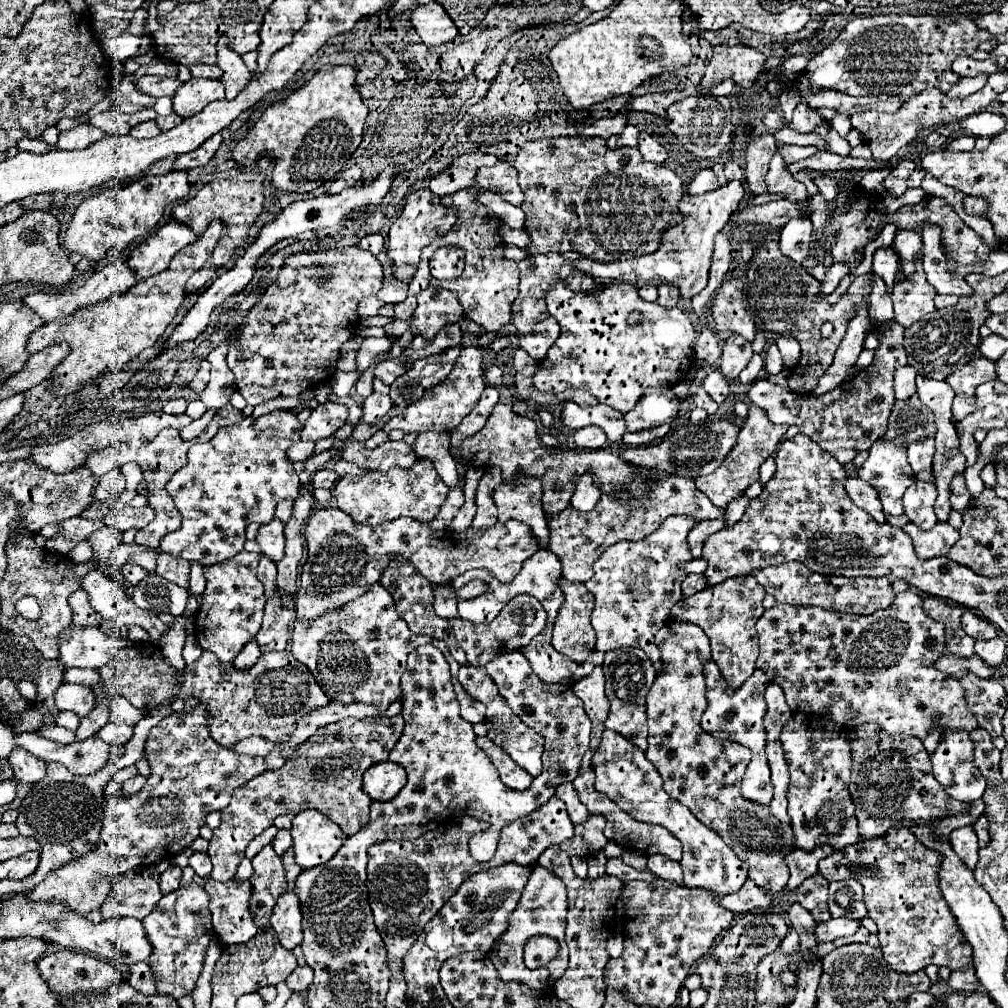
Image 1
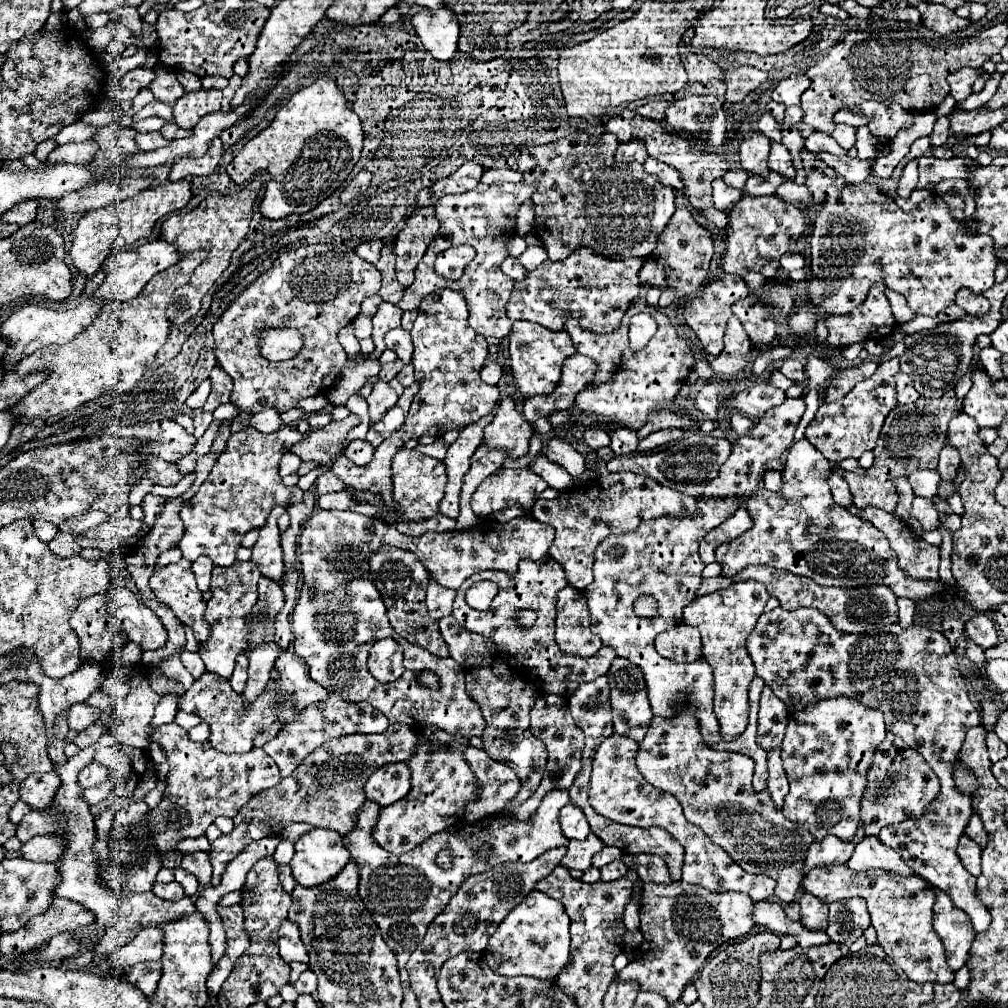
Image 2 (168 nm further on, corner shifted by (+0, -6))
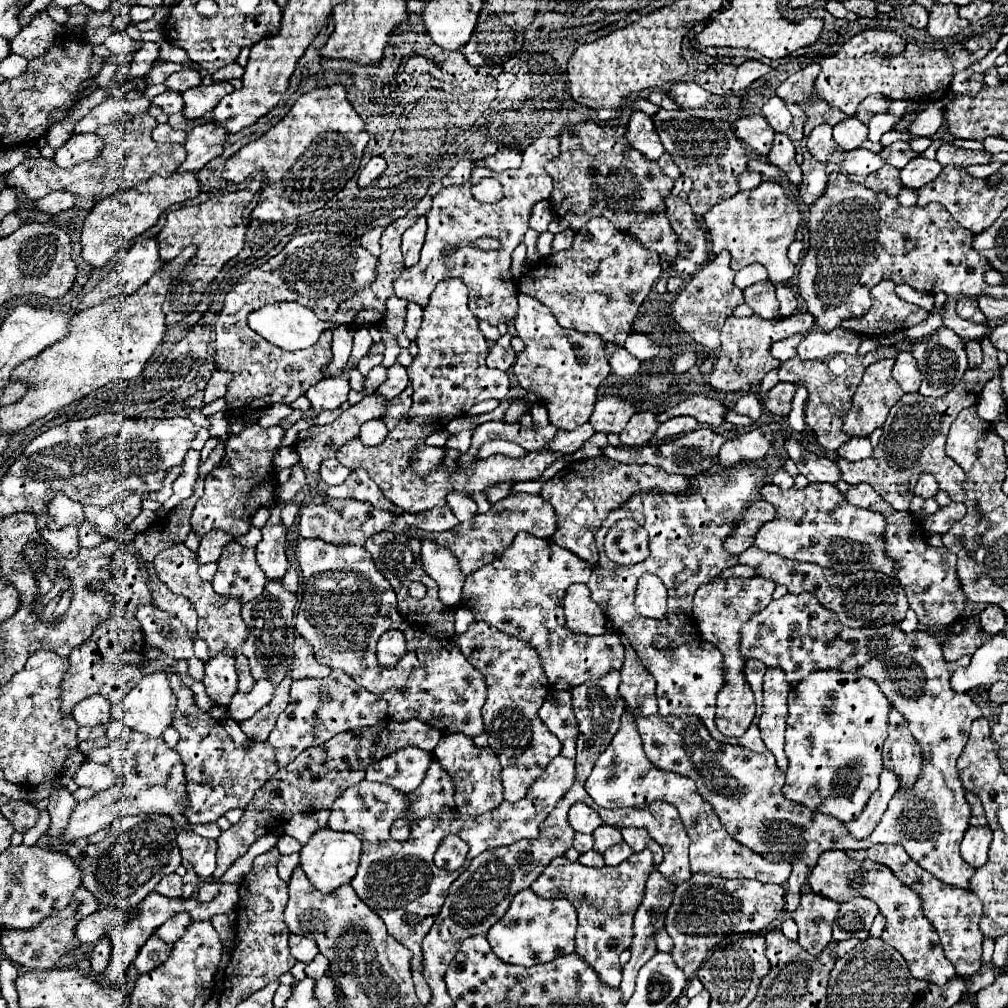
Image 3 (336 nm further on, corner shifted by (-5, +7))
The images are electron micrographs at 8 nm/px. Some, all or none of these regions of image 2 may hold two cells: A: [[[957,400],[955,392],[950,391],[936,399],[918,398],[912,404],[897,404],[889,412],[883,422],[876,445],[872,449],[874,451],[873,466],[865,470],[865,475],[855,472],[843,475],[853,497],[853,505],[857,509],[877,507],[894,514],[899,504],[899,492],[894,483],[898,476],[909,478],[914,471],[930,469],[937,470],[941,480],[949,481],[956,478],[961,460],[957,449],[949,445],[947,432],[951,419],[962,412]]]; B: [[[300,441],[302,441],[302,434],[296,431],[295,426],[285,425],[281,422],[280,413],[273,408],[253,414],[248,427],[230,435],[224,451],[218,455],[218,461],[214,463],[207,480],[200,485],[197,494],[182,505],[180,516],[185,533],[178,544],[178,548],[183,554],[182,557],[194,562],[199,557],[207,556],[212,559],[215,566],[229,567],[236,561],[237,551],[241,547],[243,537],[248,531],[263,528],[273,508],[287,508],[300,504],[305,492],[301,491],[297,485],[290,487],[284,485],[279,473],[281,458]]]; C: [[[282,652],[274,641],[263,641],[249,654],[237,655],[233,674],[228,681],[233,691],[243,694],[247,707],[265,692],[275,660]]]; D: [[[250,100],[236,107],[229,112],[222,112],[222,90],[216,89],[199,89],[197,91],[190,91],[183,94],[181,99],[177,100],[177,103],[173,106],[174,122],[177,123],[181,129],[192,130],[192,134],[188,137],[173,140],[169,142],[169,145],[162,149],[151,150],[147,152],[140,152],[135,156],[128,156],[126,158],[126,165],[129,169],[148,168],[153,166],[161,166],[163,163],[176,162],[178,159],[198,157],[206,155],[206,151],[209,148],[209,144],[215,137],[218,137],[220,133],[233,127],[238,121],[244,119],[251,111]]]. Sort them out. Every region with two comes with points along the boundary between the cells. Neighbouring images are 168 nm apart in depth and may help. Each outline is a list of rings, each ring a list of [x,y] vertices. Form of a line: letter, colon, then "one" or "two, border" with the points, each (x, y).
A: two, border (946, 438), (938, 453), (937, 469)
B: two, border (283, 425), (268, 433), (249, 426)
C: two, border (248, 654), (247, 678), (242, 693)
D: two, border (221, 112), (217, 111), (206, 114), (192, 130)

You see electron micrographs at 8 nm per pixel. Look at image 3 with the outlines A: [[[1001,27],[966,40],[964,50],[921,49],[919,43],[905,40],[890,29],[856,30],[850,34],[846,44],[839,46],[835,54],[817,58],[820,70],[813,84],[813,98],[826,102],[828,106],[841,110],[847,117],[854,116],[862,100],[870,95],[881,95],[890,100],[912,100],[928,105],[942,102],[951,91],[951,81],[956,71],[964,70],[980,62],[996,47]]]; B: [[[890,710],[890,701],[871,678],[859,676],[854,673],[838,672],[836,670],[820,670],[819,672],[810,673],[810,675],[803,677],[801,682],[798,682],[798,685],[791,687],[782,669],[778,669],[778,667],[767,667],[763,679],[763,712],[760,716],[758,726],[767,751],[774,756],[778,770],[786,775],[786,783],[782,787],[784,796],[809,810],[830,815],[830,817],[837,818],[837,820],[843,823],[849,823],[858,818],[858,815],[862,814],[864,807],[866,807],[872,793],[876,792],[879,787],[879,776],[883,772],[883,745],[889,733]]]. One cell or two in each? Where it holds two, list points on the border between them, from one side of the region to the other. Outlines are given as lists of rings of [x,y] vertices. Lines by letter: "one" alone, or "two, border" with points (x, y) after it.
A: one
B: two, border (791, 687), (787, 696), (788, 713), (783, 745), (787, 758), (785, 774)

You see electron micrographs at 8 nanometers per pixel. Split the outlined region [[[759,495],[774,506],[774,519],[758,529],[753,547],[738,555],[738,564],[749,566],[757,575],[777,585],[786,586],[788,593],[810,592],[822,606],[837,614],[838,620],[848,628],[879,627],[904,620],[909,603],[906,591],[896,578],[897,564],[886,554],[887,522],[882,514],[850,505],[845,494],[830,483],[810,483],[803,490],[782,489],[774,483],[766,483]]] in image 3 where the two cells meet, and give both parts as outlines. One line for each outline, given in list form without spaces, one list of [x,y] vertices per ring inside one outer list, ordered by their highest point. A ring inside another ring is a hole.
[[[766,483],[759,491],[761,499],[774,506],[774,519],[765,522],[755,534],[753,547],[763,552],[776,553],[790,560],[813,562],[835,572],[854,573],[858,571],[878,571],[890,577],[896,577],[897,564],[886,554],[885,533],[887,522],[879,512],[865,510],[850,505],[845,494],[834,484],[810,483],[800,490],[798,488],[782,489],[774,483]]]
[[[756,547],[743,550],[738,555],[738,564],[749,566],[757,575],[770,579],[777,585],[786,586],[788,593],[810,592],[822,606],[837,614],[838,620],[848,628],[870,628],[900,623],[909,610],[906,591],[900,586],[898,578],[883,572],[835,572],[813,562],[790,560],[776,553],[763,552]]]

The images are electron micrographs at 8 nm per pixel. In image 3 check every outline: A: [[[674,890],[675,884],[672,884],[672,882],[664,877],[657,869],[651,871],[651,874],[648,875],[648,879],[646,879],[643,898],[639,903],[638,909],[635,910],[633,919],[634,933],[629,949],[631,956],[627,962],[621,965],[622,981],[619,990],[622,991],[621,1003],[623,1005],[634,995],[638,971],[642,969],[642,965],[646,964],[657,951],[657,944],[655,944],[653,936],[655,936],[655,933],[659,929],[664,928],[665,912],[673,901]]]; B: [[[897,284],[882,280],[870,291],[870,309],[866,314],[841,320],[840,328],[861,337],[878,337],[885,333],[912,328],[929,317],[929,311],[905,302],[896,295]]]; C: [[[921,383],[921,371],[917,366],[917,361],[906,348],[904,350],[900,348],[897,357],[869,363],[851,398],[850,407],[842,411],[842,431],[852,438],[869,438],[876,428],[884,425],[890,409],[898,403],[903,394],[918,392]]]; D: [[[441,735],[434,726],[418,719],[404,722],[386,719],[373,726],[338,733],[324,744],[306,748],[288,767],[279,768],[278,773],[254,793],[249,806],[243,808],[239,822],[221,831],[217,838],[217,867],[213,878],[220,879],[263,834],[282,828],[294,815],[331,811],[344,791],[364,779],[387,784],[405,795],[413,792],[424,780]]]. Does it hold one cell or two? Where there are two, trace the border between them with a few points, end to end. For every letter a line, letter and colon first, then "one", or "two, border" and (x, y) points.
A: one
B: one
C: two, border (895, 357), (890, 370), (891, 376), (905, 392)
D: two, border (432, 753), (415, 746), (401, 747), (392, 753), (375, 759), (365, 769), (365, 778)

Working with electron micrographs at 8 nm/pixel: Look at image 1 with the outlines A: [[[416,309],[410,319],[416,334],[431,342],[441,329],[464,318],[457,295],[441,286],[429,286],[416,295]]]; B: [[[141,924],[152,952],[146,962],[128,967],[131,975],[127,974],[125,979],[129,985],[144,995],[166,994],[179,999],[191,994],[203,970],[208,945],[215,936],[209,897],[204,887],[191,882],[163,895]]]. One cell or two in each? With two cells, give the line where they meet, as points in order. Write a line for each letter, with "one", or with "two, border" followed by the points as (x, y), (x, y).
A: one
B: two, border (146, 961), (154, 977), (157, 993)

